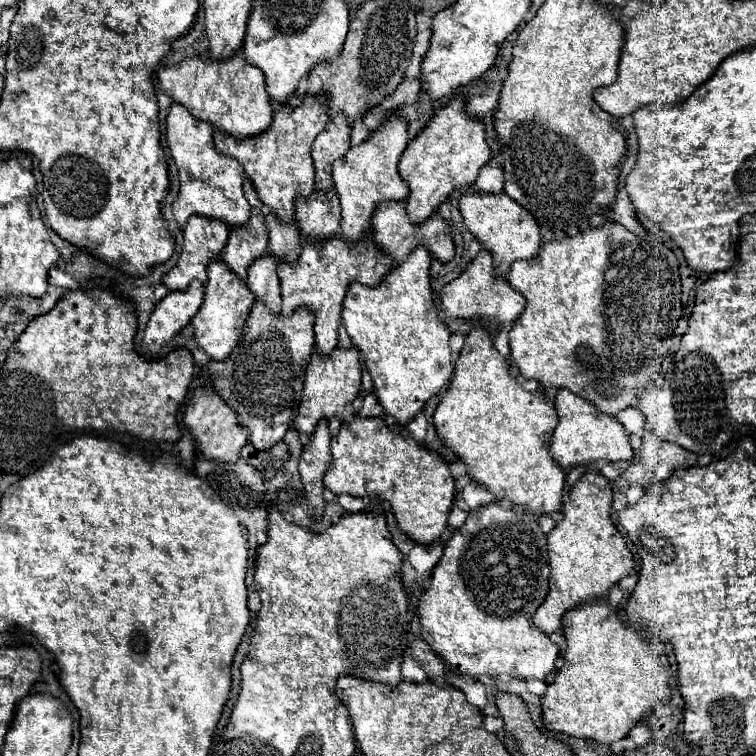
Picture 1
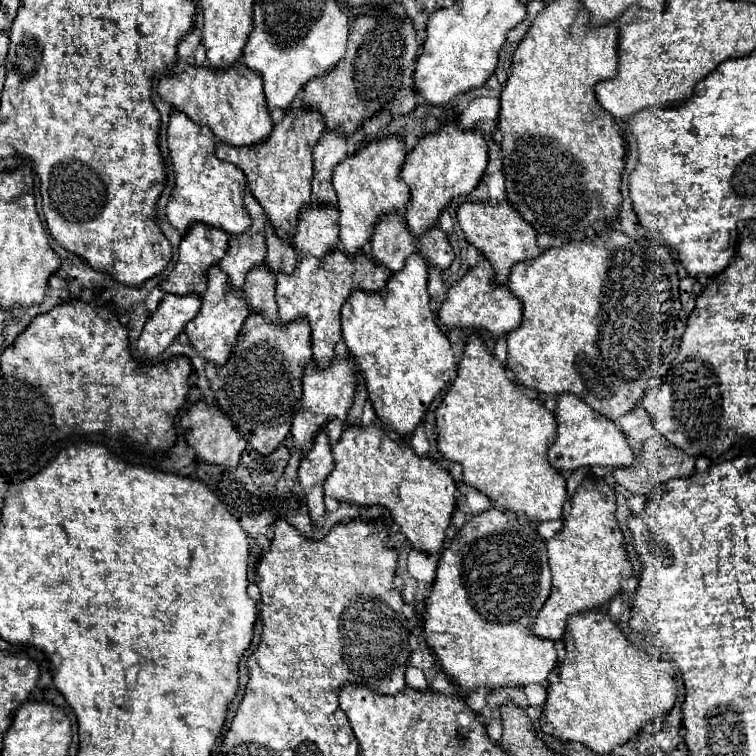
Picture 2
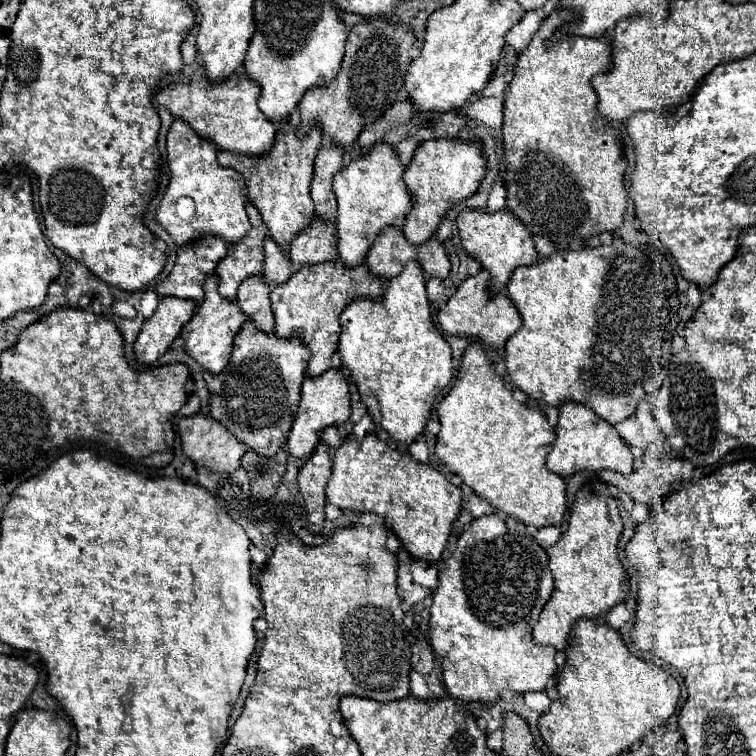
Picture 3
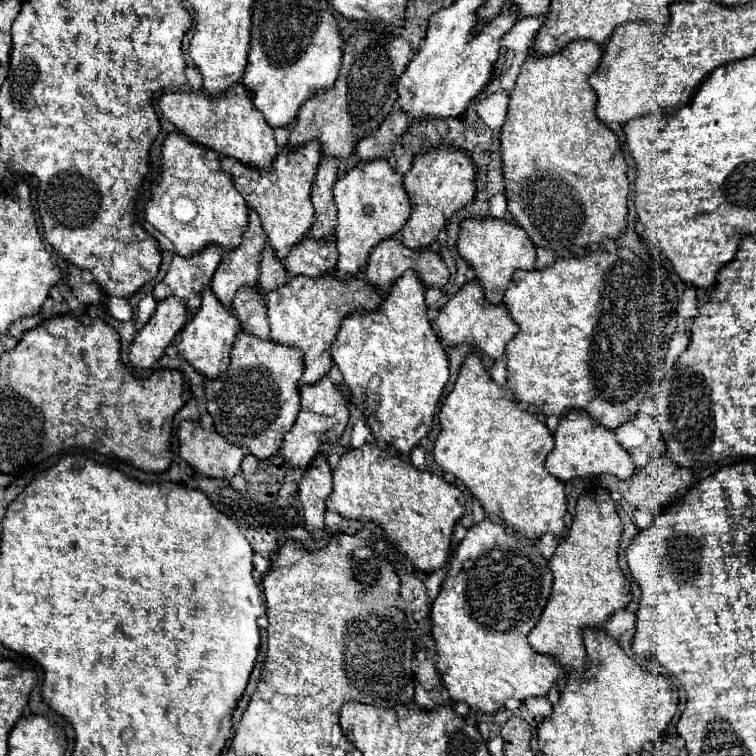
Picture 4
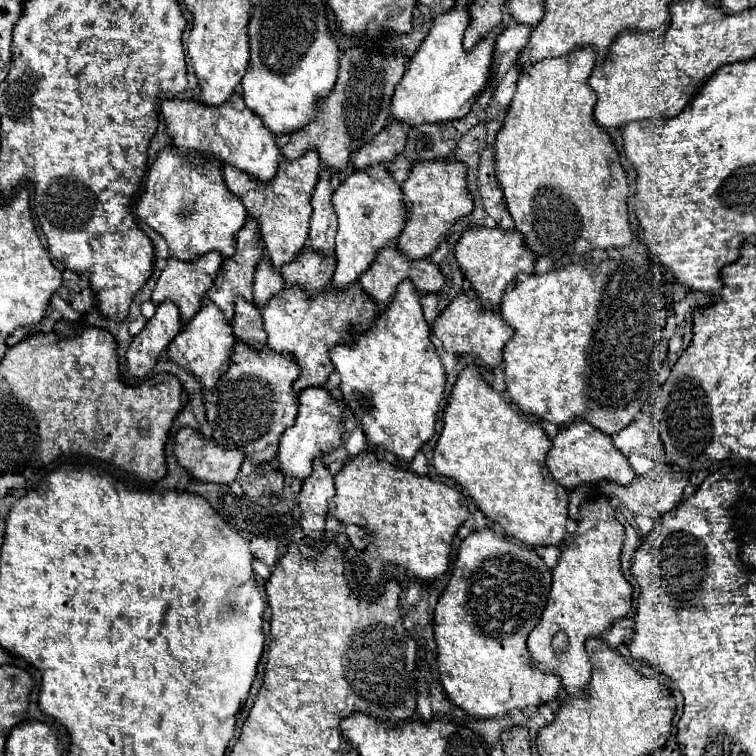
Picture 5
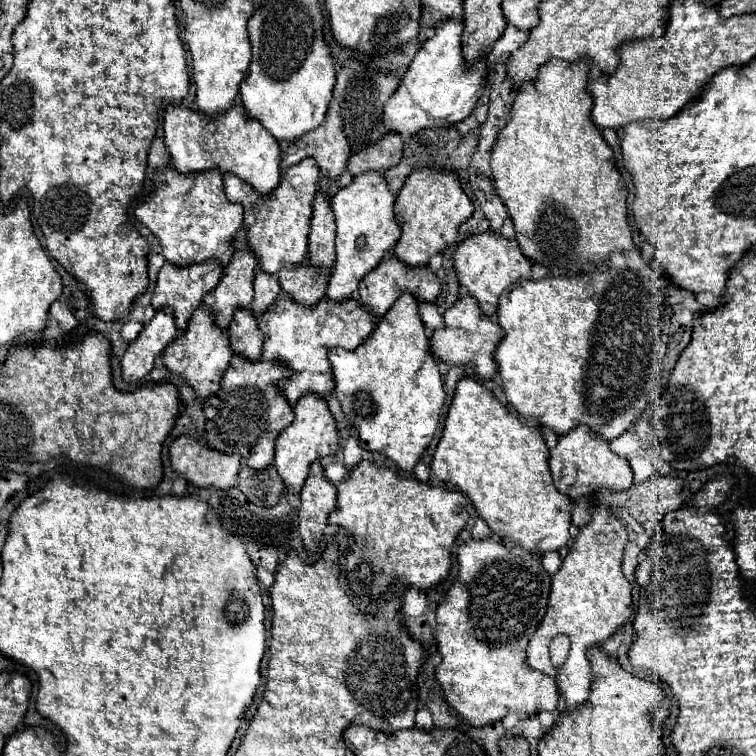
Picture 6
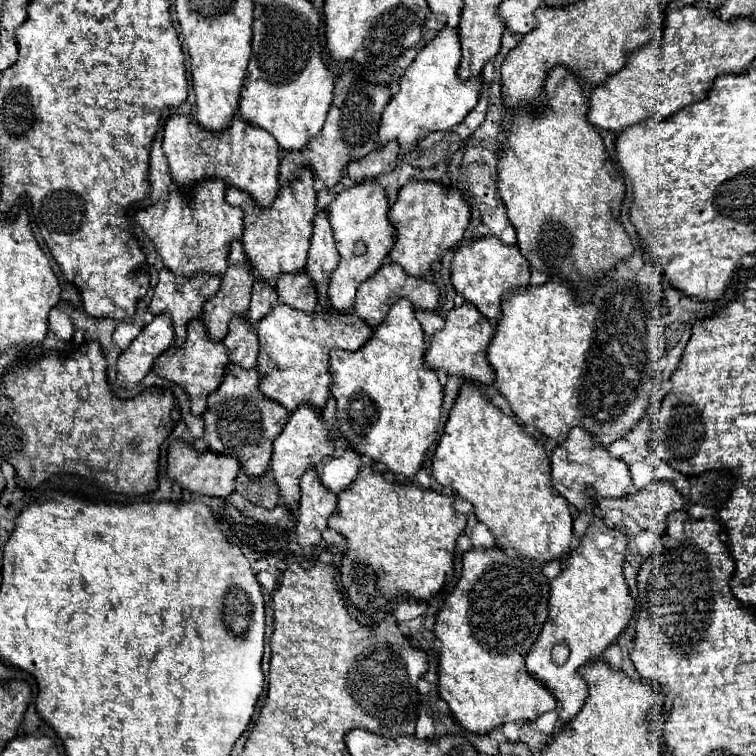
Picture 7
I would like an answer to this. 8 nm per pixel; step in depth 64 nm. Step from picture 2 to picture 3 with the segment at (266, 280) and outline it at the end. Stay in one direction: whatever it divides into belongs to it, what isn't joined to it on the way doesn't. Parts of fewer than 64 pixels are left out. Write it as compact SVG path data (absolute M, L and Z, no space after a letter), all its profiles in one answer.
M248 276L244 284L240 284L240 292L236 296L238 306L242 312L258 324L264 332L274 330L274 312L270 304L270 284L264 280L264 276Z

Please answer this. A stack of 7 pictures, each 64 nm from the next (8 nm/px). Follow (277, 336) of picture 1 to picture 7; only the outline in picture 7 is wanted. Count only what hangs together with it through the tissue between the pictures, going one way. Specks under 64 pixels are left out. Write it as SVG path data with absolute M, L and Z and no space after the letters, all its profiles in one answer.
M238 364L226 366L226 376L216 392L208 396L204 418L204 442L212 452L232 454L240 460L250 476L262 476L270 466L272 442L282 432L290 414L282 404L274 404L260 392L262 374L256 368L242 368Z

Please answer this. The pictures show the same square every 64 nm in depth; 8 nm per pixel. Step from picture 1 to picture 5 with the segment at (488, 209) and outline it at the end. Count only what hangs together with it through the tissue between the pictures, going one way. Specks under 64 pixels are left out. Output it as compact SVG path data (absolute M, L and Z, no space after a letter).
M470 226L462 232L462 238L456 244L456 258L458 264L468 278L470 286L478 292L484 308L498 310L500 300L504 296L506 286L516 278L518 272L532 274L536 256L526 248L524 236L518 230L504 230L500 226L486 228L486 226Z

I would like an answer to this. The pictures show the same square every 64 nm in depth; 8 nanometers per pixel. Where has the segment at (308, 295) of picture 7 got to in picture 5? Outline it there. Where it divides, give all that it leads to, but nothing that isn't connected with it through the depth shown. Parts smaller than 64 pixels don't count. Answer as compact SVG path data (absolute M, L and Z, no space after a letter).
M302 250L292 262L280 268L282 276L290 284L300 284L308 290L308 294L318 294L328 288L334 274L336 256L322 254L316 250Z

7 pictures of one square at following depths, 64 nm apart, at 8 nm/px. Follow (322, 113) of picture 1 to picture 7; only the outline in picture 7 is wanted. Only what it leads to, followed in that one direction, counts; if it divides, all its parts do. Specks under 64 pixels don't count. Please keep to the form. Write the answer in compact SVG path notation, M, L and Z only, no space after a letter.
M300 168L292 184L280 188L274 202L266 208L256 204L248 192L236 186L226 188L226 202L242 208L244 212L242 246L258 278L266 282L276 282L280 274L292 274L304 270L312 236L312 220L316 214L314 174L310 172L310 168Z

